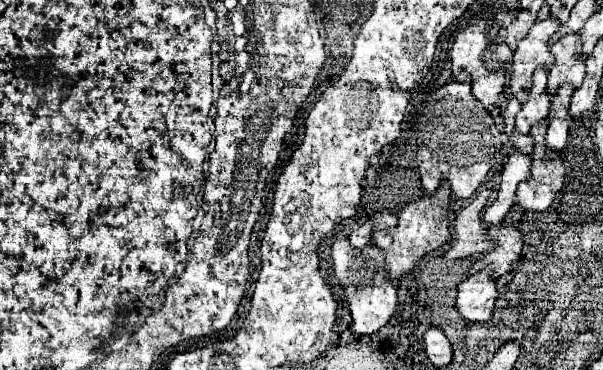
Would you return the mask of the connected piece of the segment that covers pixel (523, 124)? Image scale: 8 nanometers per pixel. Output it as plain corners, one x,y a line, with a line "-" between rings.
538,69
532,77
534,85
530,89
530,99
524,103
520,113
516,115
516,129
520,133
528,133
534,123
540,123
548,117
550,111
550,93
546,93
546,69

